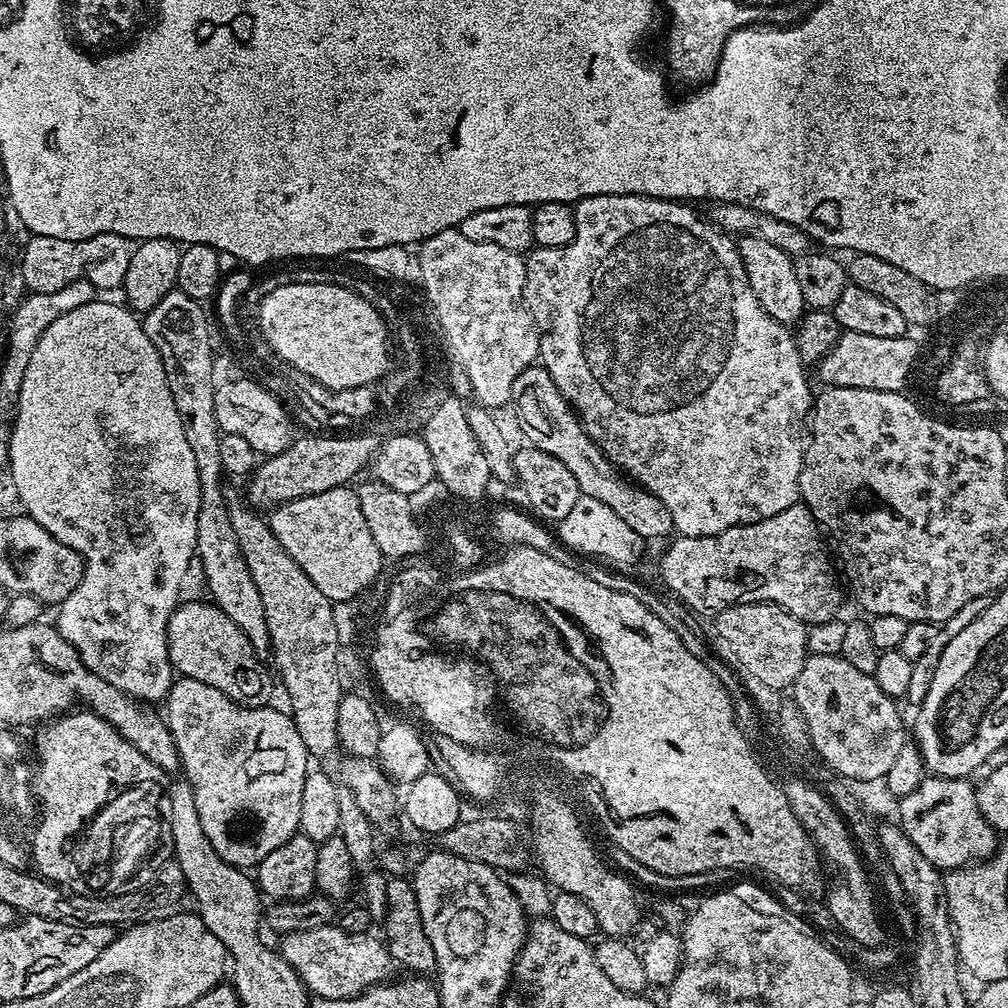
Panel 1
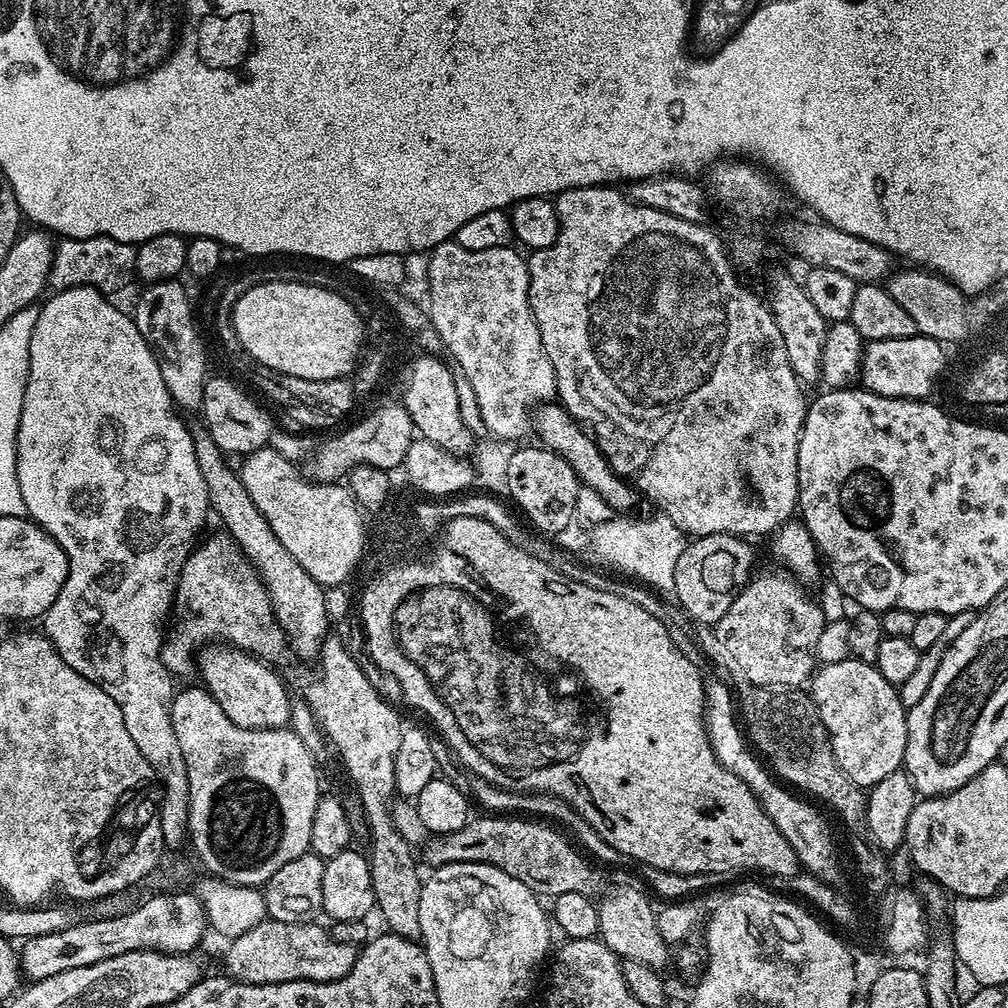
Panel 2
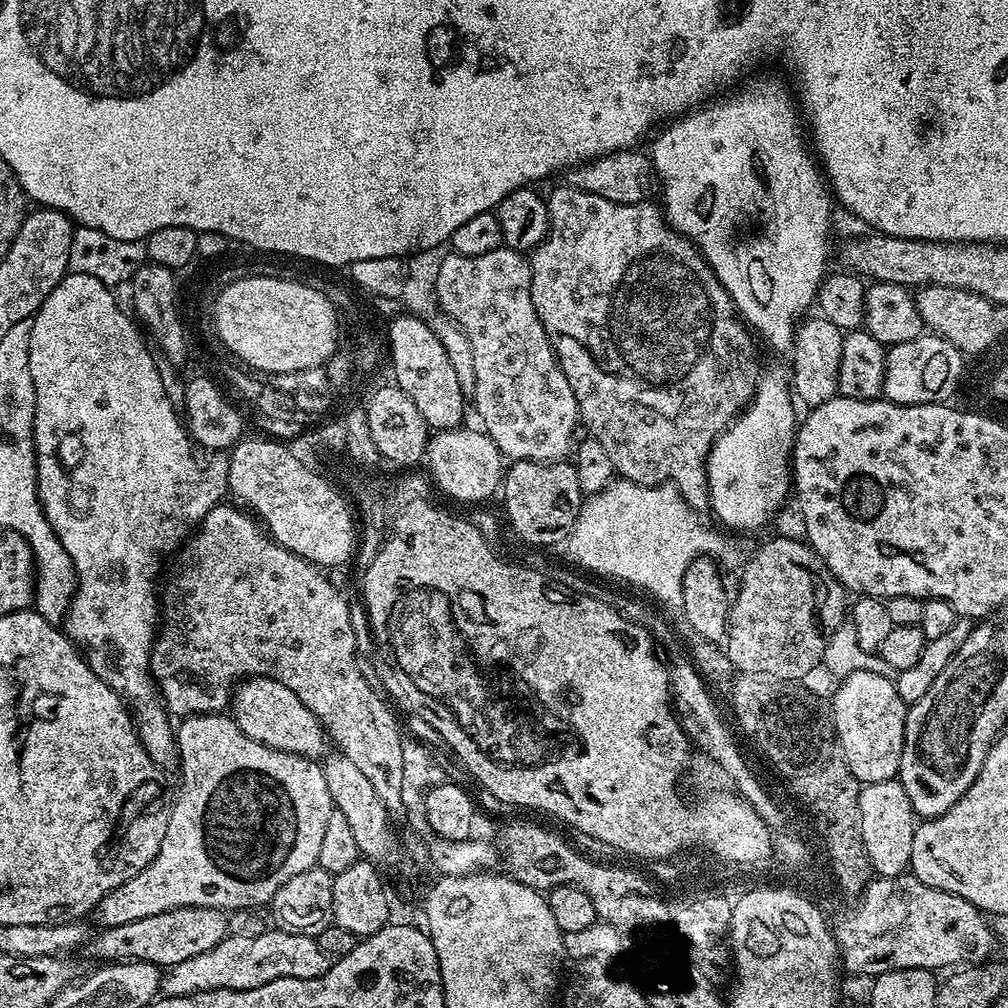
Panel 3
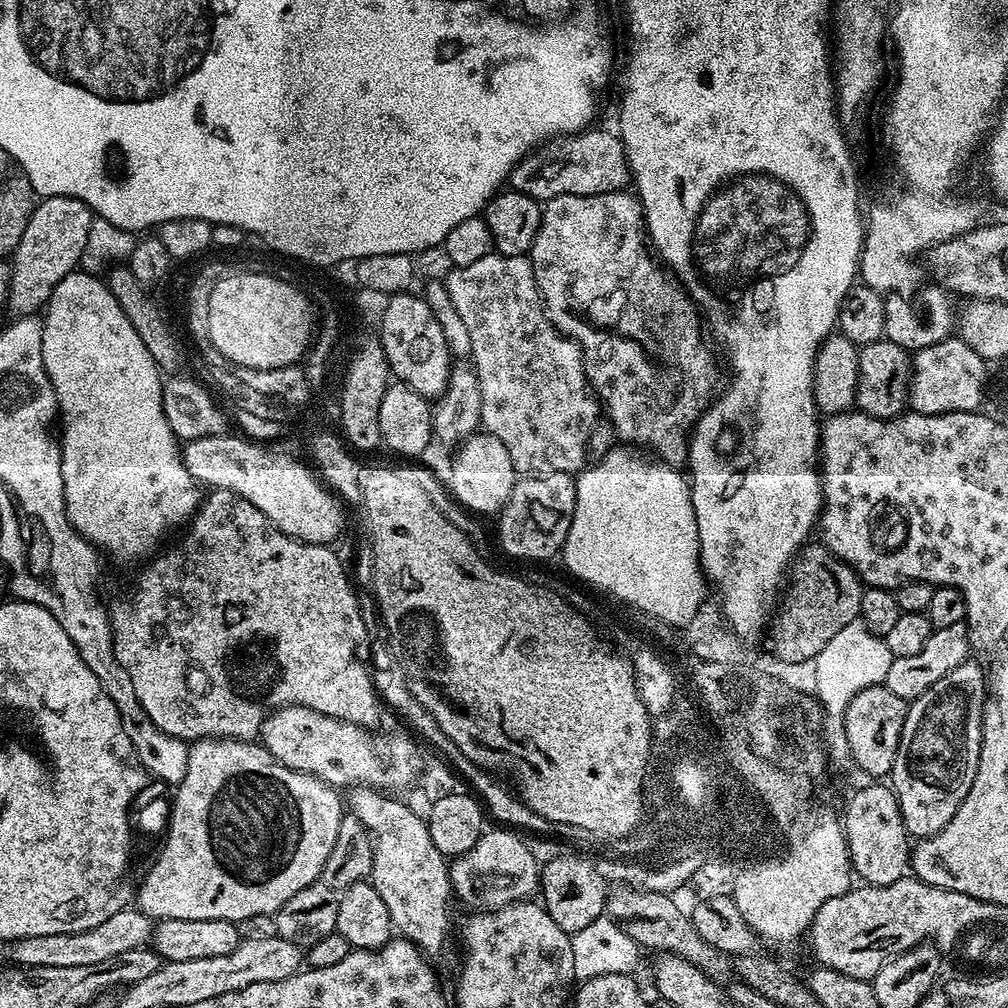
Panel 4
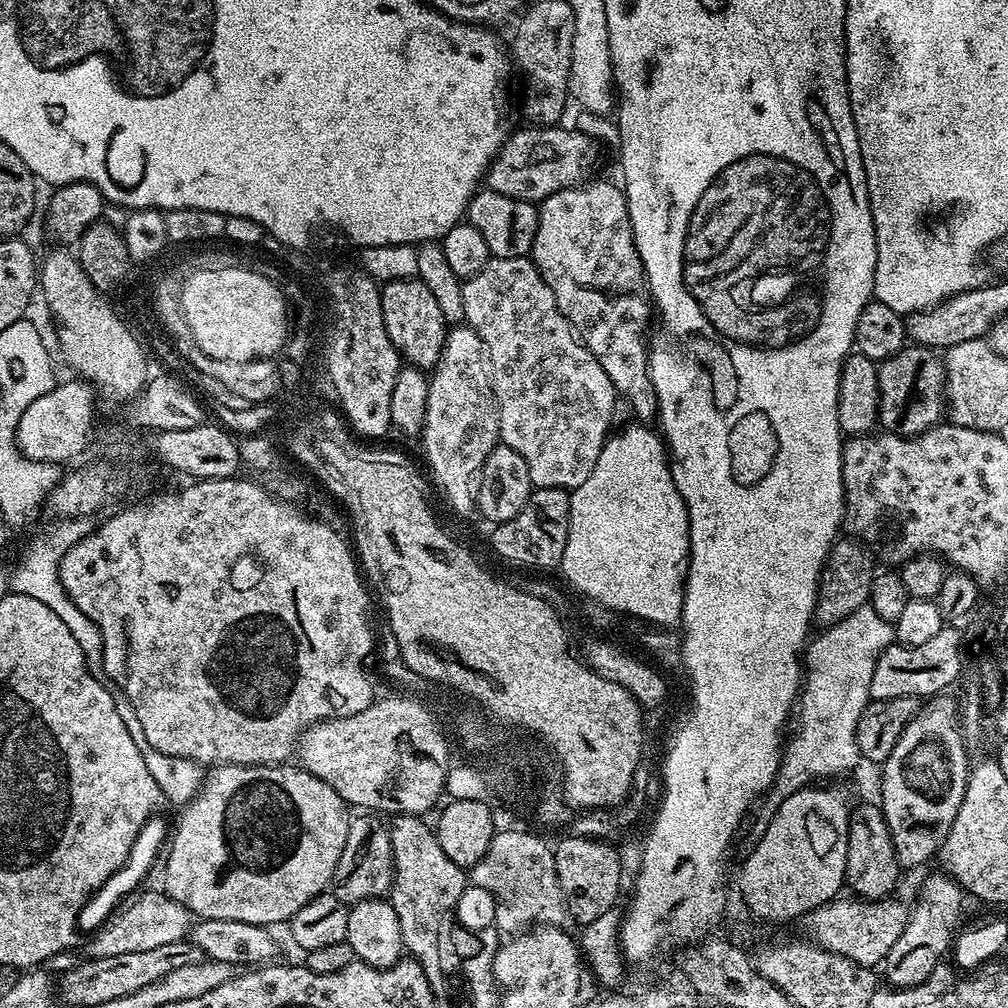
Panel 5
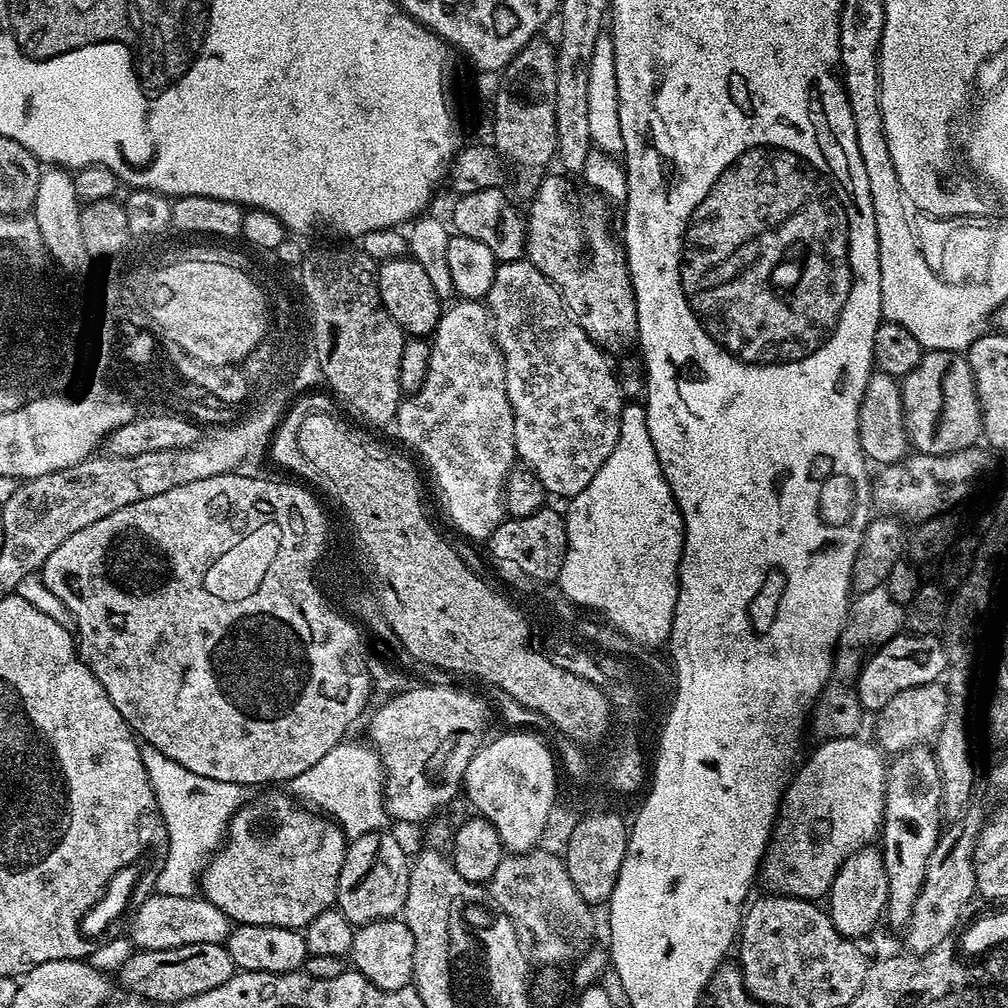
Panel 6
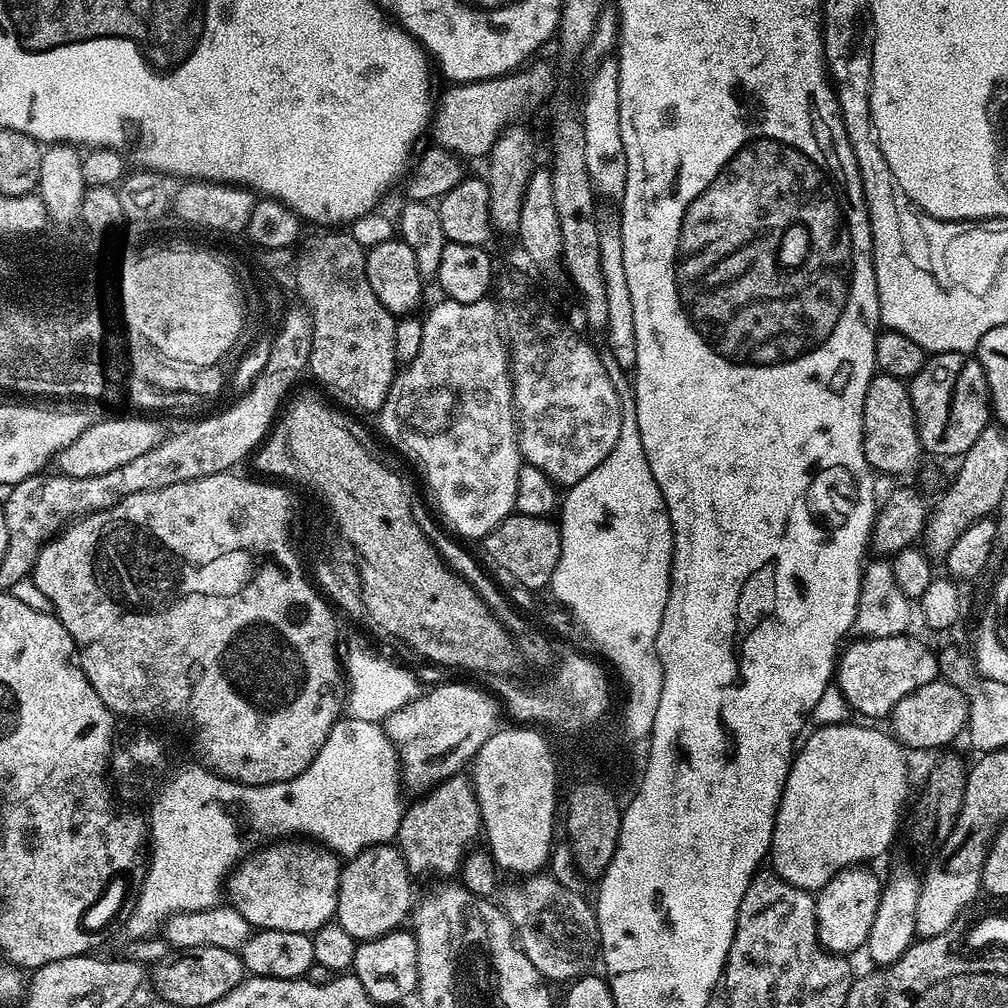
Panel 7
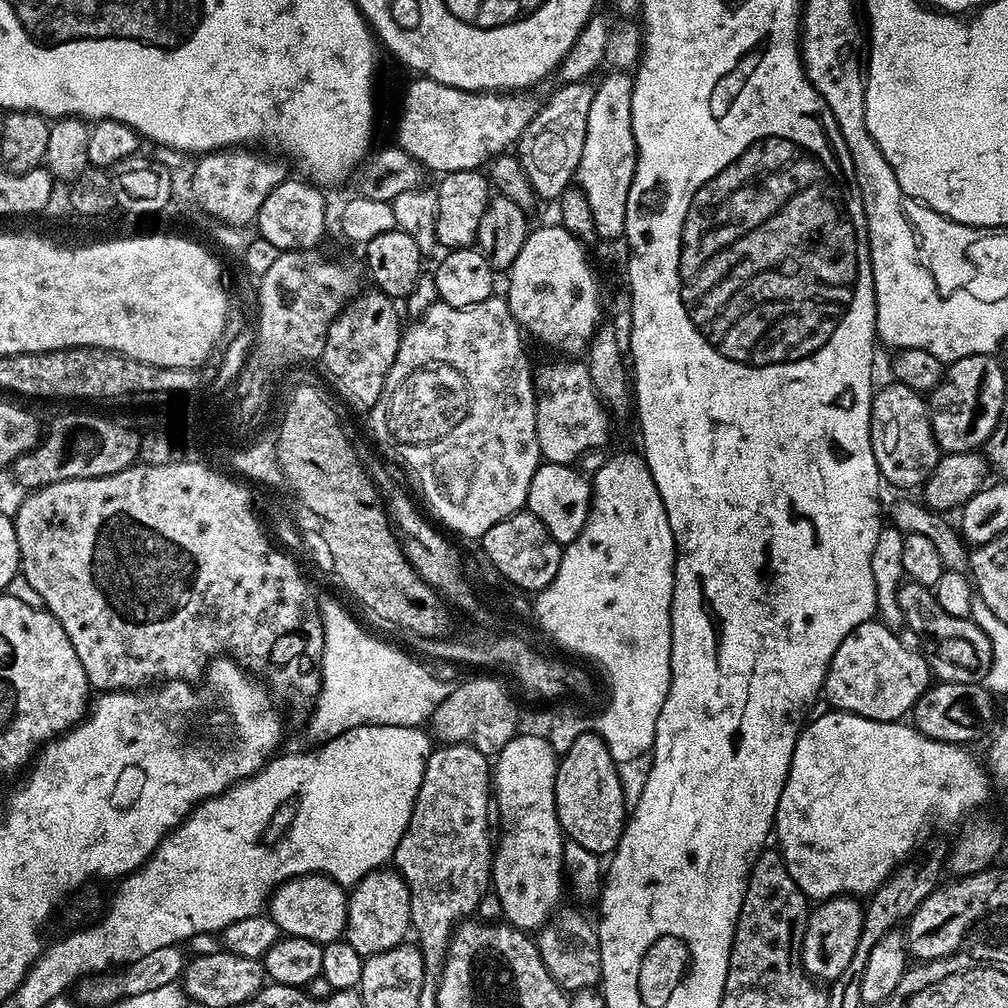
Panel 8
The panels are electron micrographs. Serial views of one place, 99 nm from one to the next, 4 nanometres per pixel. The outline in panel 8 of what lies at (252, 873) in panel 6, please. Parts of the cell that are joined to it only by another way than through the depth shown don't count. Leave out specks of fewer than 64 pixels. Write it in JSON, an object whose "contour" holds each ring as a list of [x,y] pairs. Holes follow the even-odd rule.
{"contour":[[[319,874],[296,876],[281,884],[272,893],[270,915],[284,936],[310,938],[314,942],[325,945],[345,935],[348,927],[348,892],[345,885],[328,876]]]}

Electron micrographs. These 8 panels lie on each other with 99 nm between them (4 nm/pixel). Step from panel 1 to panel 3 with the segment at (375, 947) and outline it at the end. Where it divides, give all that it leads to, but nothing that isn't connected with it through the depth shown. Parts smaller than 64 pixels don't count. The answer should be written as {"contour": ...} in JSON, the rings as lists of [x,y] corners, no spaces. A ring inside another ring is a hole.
{"contour":[[[291,930],[260,932],[257,936],[225,936],[214,950],[186,958],[174,966],[163,969],[160,992],[164,996],[189,996],[206,990],[223,988],[257,988],[266,982],[282,978],[318,978],[330,967],[330,957],[318,946],[315,935]]]}

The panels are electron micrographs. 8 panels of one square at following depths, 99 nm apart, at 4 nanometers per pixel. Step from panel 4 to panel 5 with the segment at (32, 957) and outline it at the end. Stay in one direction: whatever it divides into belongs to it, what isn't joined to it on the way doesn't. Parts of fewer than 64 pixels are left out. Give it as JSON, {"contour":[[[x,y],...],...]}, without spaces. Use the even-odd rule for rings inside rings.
{"contour":[[[141,891],[125,912],[117,911],[102,928],[91,933],[87,955],[92,958],[114,958],[114,954],[138,954],[138,950],[155,950],[170,942],[185,939],[192,931],[194,917],[174,898],[163,891]]]}

